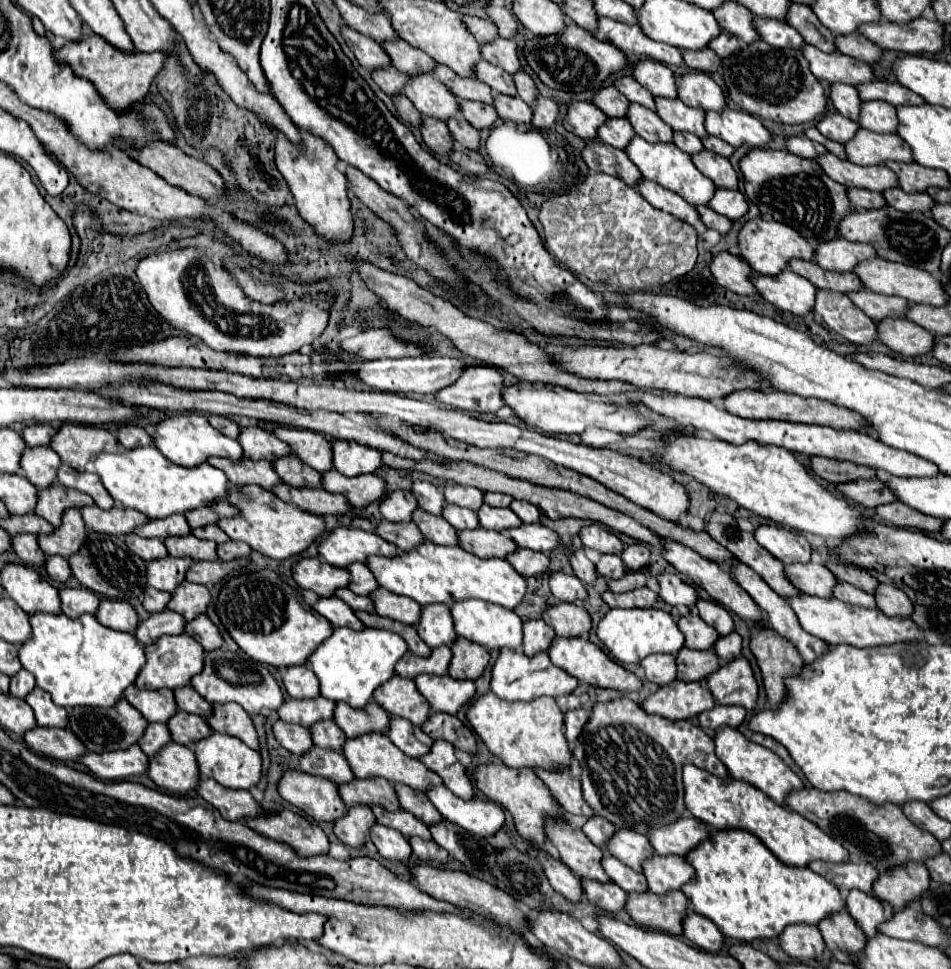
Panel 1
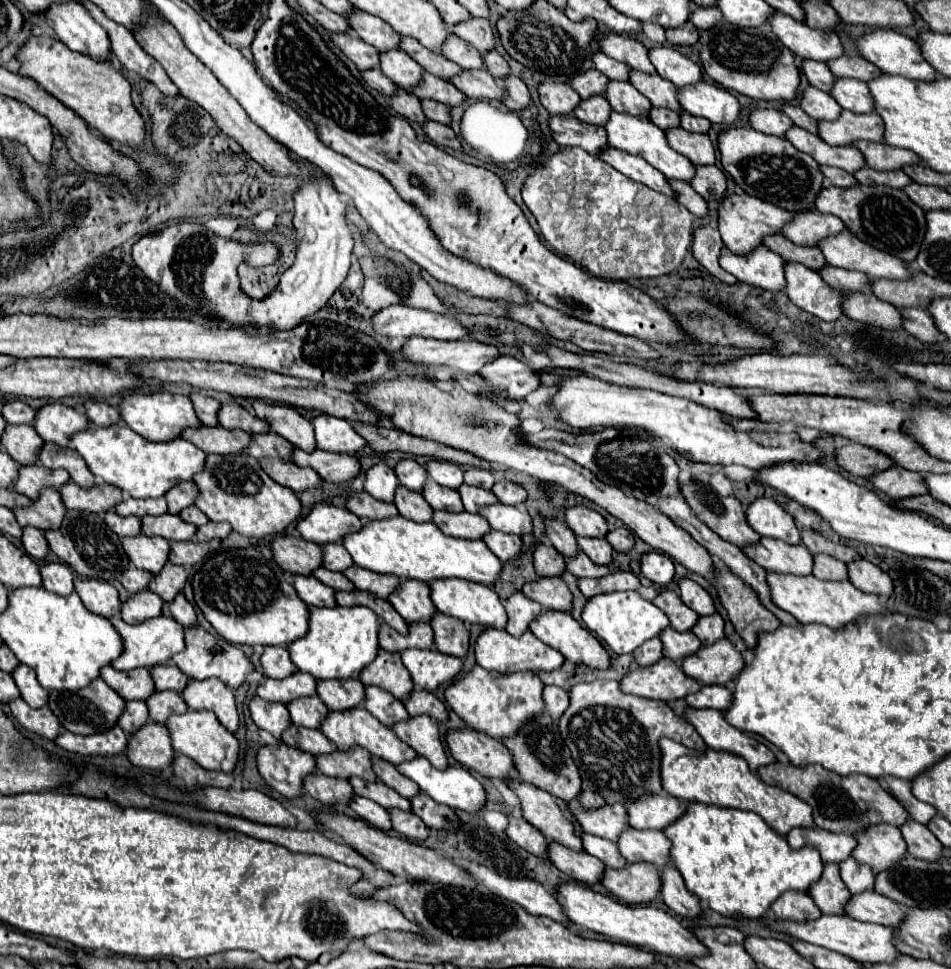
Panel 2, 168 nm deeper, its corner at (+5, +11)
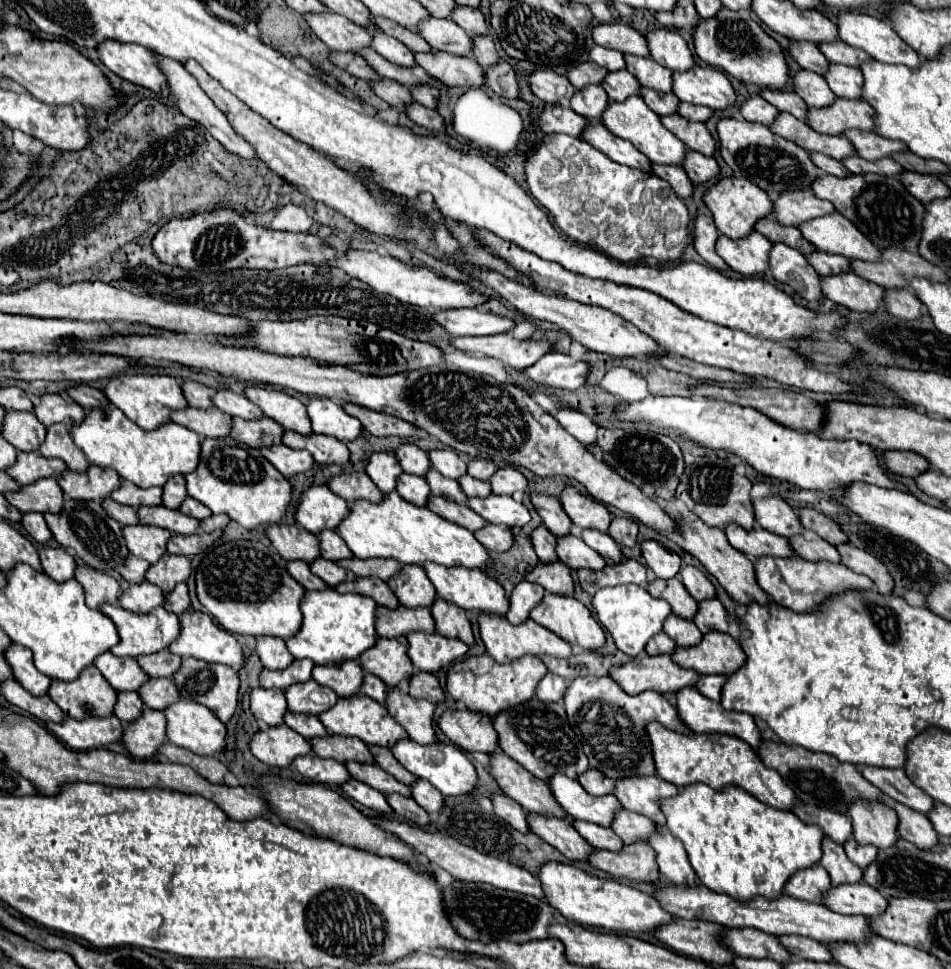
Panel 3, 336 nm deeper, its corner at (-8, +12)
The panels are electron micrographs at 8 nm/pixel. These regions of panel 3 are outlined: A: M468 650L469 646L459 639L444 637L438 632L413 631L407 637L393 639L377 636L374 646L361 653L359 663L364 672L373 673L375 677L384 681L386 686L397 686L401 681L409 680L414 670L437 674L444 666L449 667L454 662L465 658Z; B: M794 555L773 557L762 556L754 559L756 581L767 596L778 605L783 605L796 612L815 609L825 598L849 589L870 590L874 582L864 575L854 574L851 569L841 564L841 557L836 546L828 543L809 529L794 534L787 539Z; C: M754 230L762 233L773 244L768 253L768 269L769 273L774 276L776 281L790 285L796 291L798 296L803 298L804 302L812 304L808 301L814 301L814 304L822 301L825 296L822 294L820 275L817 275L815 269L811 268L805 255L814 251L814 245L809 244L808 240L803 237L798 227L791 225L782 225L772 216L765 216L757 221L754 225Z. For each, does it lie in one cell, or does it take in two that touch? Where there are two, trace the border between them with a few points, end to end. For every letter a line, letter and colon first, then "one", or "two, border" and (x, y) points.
A: two, border (405, 637), (406, 656), (415, 669)
B: two, border (794, 554), (799, 554), (807, 560), (823, 559), (840, 563)
C: two, border (773, 244), (776, 241), (785, 242), (804, 256)

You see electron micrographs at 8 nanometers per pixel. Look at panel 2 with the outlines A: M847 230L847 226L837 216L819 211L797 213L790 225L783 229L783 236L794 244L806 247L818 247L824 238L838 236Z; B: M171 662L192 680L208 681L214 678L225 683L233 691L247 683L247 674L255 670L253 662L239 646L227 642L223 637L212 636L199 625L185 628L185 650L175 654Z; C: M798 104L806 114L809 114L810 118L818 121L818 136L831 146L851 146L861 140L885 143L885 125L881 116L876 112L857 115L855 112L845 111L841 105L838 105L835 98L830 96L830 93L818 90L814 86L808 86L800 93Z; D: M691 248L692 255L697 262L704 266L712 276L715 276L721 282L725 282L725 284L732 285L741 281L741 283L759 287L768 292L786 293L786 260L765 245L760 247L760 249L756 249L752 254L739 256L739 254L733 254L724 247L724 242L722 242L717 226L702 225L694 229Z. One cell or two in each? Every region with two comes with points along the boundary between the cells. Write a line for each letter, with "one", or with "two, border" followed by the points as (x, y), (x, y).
A: one
B: one
C: two, border (843, 110), (840, 116), (833, 121), (818, 121)
D: two, border (725, 248), (718, 258), (718, 263), (738, 280)

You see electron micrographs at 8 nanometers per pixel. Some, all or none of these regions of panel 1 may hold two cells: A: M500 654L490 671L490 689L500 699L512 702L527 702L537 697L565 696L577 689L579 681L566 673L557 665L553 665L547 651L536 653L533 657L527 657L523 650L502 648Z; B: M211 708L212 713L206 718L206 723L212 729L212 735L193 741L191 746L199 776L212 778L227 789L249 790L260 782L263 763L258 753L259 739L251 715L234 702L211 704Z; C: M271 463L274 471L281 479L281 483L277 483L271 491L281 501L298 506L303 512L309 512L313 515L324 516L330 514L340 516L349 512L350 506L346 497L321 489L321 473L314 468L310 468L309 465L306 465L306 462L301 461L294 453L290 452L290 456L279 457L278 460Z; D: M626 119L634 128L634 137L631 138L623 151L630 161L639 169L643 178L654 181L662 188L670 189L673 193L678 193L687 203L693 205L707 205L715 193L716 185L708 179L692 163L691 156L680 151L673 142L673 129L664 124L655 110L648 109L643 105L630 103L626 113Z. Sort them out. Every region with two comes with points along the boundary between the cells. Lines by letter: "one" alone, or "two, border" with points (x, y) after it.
A: one
B: two, border (213, 732), (223, 732), (235, 736), (243, 743), (257, 750)
C: two, border (281, 482), (286, 482), (294, 487), (320, 488)
D: two, border (635, 134), (652, 142), (673, 142)

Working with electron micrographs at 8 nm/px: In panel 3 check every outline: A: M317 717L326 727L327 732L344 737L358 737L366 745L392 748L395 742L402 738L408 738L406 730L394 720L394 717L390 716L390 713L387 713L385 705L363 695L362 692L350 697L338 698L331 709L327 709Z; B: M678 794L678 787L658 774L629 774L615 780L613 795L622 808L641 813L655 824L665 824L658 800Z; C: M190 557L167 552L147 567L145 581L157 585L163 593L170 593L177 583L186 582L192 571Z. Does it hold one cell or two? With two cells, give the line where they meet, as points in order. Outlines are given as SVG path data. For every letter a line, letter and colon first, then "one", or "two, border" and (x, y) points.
A: one
B: one
C: one

